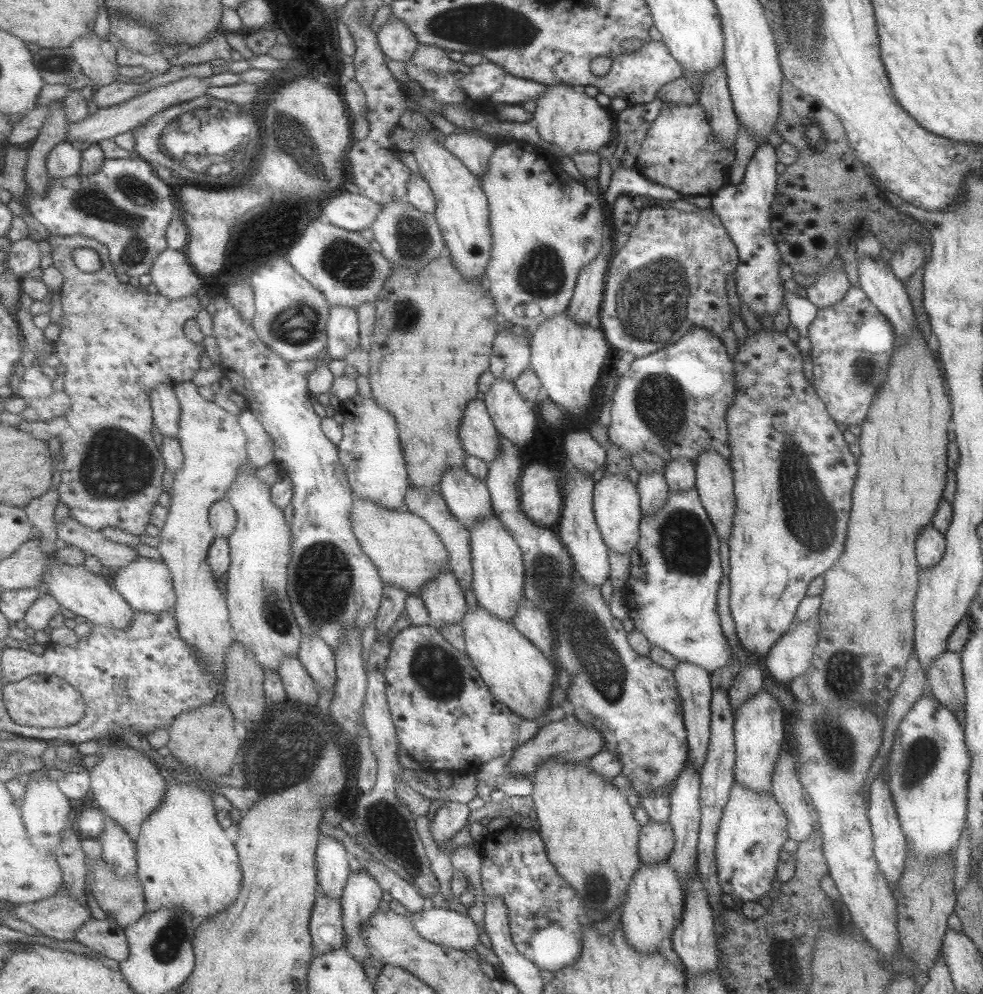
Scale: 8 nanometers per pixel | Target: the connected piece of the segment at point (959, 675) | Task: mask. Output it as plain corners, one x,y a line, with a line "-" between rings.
947,651
934,660
933,664
929,666
928,672
926,672
930,692
942,706
945,706
948,710
956,714
961,708
965,709
965,702
967,701
962,656
960,652

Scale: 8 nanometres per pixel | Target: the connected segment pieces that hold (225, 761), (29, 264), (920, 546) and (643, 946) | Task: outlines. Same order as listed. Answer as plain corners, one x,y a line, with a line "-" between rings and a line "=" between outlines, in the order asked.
226,702
220,706
213,703
182,713
169,729
168,747
180,762
192,770
199,771
208,778
220,778
232,774
240,750
246,747
247,741
238,738
236,732
237,716
=
28,238
14,243
5,265
9,272
24,277
25,274
30,274
32,270
38,270
42,266
42,258
44,254
40,248
40,241
=
934,524
926,525
916,539
916,557
919,570
926,570
936,566
946,551
945,534
934,528
=
668,860
657,864
643,864
631,880
629,894
620,914
626,942
641,954
660,952
662,940
670,938
682,920
685,897
685,890

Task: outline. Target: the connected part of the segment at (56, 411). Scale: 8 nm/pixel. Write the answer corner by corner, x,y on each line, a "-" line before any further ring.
66,390
56,392
50,398
38,398
30,402
29,408
20,415
32,422
53,421
74,409
74,399

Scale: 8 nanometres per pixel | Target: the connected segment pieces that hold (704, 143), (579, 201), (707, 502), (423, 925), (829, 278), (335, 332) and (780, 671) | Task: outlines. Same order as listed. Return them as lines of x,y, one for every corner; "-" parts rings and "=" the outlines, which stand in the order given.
698,102
692,105
664,104
641,144
635,170
647,180
672,187
683,196
712,197
719,188
729,184
735,149
723,148
706,118
706,111
=
516,138
499,144
490,162
490,173
482,181
493,208
495,234
490,290
504,318
535,333
545,322
569,311
583,269
601,254
606,239
602,202
562,169
558,156
=
705,450
695,463
698,491
716,535
727,542
732,533
736,497
734,496
733,470
730,463
715,450
=
428,905
412,915
418,932
430,942
463,951
474,950
480,944
480,928
468,914
=
844,267
841,270
822,271
815,283
806,289
806,298
818,309
828,308
850,290
851,284
=
349,306
333,307
329,324
328,352
334,360
345,360
361,347
359,311
=
817,616
789,629
764,658
766,674
778,684
802,676
810,666
818,642

